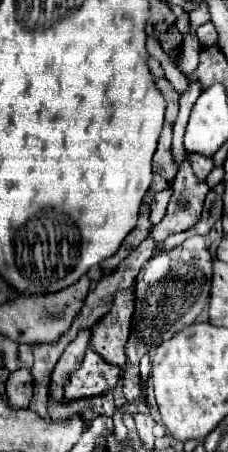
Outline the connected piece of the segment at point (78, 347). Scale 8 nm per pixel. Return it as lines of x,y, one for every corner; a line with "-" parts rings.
81,328
77,338
65,348
65,352
61,354
53,374
51,374
51,398
53,400
61,400
63,398
63,386
67,382
67,378
77,370
77,366
83,360
83,354
89,346
89,338
91,338
91,328

